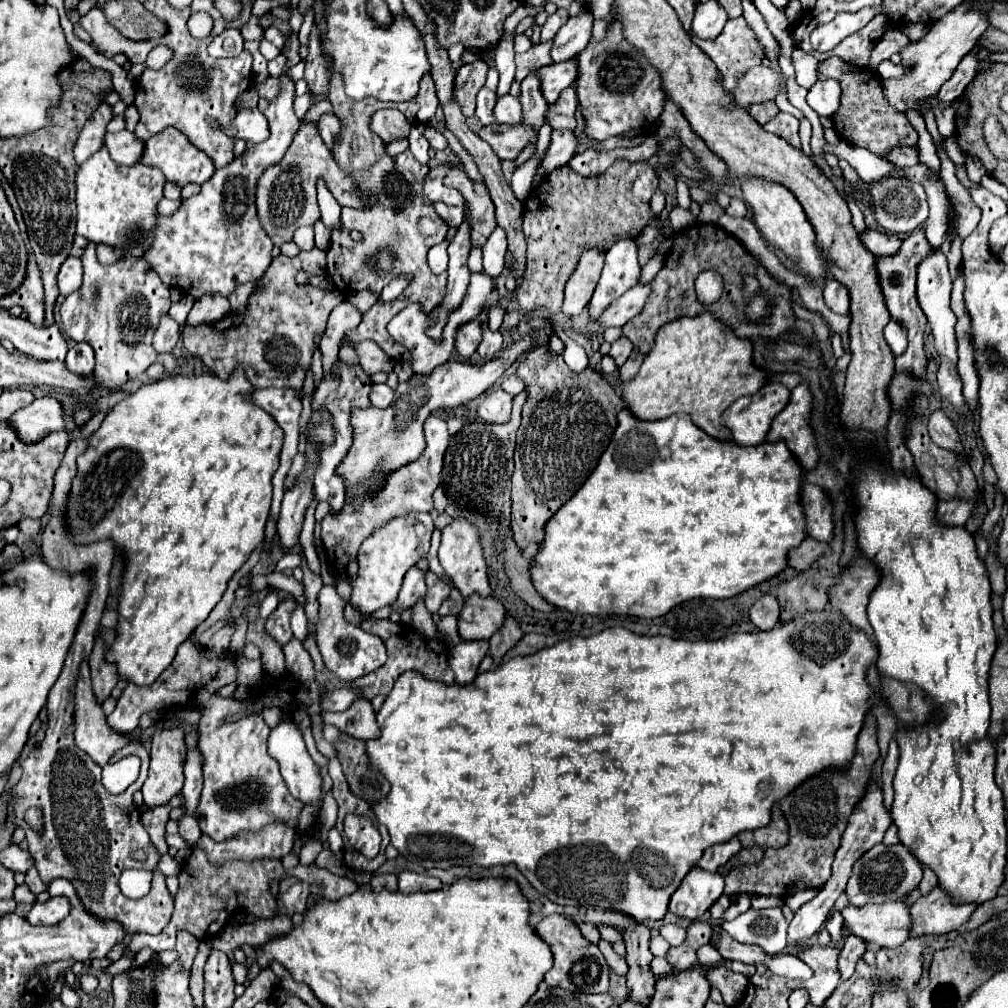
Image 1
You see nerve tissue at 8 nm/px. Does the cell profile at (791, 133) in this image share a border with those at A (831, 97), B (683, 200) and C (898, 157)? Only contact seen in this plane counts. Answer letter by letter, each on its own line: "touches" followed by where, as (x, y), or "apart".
A: apart
B: apart
C: apart

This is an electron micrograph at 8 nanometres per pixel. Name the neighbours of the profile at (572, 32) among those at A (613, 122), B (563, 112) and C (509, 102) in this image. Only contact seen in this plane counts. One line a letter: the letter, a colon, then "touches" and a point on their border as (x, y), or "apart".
A: touches (583, 48)
B: apart
C: apart

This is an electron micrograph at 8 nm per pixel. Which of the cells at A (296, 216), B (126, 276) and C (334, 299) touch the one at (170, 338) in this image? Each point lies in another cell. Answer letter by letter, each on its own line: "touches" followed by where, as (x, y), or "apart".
A: apart
B: touches (154, 335)
C: touches (181, 335)

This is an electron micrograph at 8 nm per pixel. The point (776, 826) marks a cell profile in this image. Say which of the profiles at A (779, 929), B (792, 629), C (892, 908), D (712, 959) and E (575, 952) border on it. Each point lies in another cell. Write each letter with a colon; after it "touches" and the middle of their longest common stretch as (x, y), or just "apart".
A: apart
B: touches (760, 826)
C: apart
D: apart
E: apart

